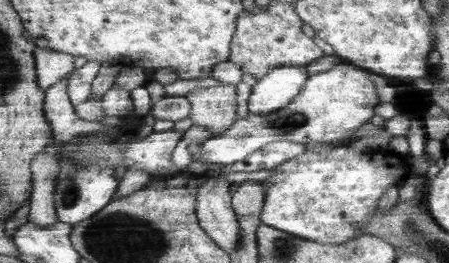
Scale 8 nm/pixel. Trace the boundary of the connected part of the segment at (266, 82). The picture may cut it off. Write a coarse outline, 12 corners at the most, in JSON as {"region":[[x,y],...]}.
{"region":[[280,66],[252,89],[252,114],[288,107],[309,82],[306,66]]}

